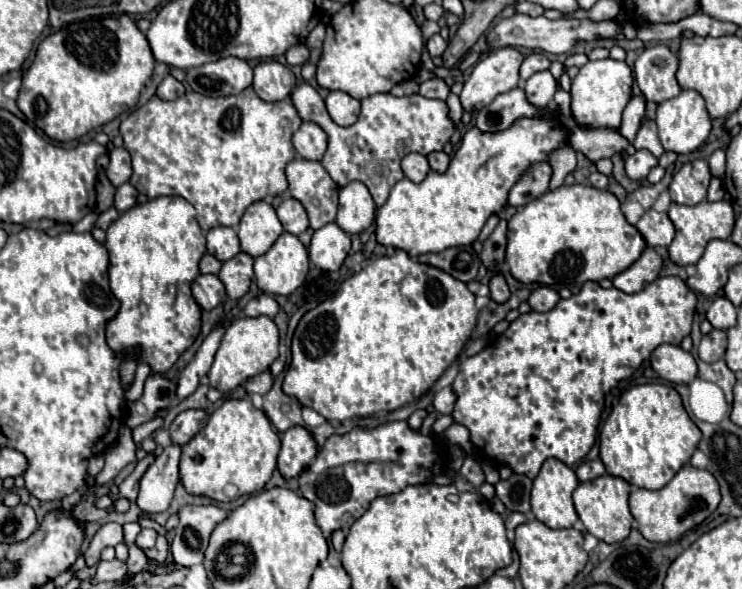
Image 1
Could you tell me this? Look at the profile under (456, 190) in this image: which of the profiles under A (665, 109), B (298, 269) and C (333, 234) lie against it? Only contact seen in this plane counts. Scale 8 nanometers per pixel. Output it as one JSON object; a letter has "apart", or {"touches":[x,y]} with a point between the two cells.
{"A":"apart","B":"apart","C":"apart"}

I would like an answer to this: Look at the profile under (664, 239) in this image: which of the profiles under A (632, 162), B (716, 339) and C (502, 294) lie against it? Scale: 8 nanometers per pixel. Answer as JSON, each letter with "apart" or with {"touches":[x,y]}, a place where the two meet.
{"A":"apart","B":"apart","C":"apart"}

